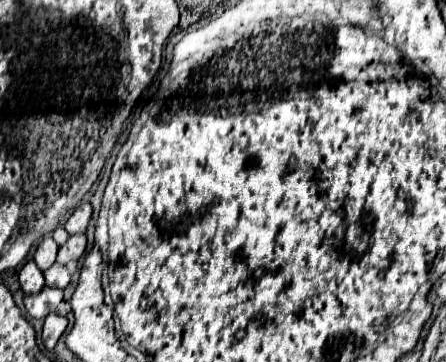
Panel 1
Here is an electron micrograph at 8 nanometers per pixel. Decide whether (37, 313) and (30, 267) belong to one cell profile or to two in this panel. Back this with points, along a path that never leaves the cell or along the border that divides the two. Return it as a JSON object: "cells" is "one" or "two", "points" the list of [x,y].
{"cells":"two","points":[[25,295],[37,295],[44,287],[47,286]]}

